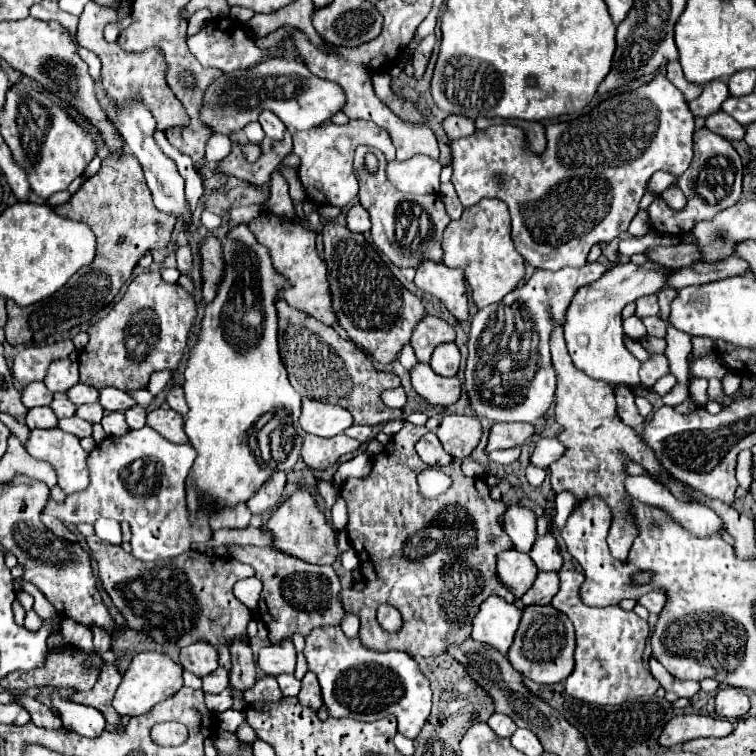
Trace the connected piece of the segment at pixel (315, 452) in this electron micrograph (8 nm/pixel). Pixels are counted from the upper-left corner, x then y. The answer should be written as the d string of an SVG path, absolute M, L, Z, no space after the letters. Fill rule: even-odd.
M306 434L302 444L302 458L310 468L324 470L332 466L340 456L358 450L358 446L360 442L346 434L338 434L334 438L320 438Z

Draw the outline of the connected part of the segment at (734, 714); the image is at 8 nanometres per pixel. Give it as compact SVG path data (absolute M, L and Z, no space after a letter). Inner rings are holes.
M722 688L716 694L716 714L726 720L738 720L750 710L750 700L746 692L738 688Z

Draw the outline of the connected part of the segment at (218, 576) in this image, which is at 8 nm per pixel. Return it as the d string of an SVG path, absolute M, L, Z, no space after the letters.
M88 536L86 542L92 558L98 562L102 588L108 592L118 612L126 618L126 626L130 630L142 632L166 648L184 648L206 640L218 650L218 662L224 668L232 666L230 644L236 640L250 644L246 626L252 614L232 594L232 586L238 580L254 576L254 568L248 564L192 550L170 560L142 562L132 554L126 554L120 546L104 542L98 536Z

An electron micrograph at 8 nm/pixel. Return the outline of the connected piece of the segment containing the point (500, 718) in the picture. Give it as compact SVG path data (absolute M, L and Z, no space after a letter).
M492 714L492 718L488 720L488 726L500 736L500 738L510 738L516 732L516 724L510 716L506 714Z

